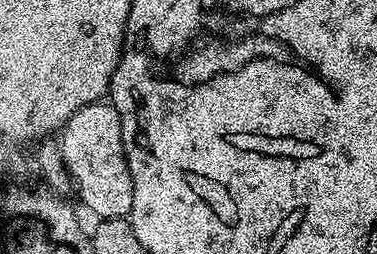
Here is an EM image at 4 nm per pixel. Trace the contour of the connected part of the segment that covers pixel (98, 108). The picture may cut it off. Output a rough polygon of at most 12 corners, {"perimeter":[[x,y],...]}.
{"perimeter":[[108,101],[60,132],[73,190],[99,220],[127,218],[132,177]]}

